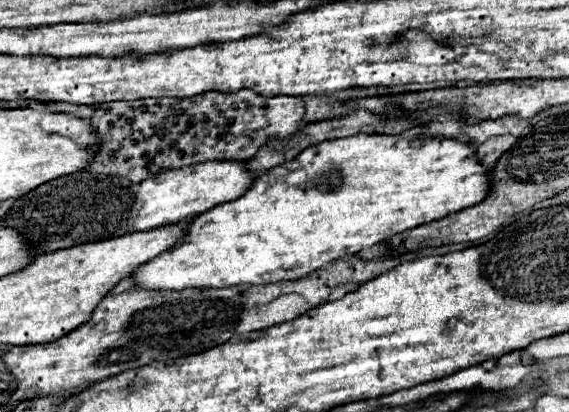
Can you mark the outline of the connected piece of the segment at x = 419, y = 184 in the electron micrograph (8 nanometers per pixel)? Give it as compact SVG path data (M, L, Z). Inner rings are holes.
M357 134L321 142L319 146L303 150L295 160L257 176L237 200L195 216L187 224L181 240L157 258L141 264L131 274L131 280L135 288L149 290L231 288L299 280L345 254L355 254L367 246L385 242L395 234L469 208L481 202L487 190L487 170L477 162L475 150L459 140L427 138L419 148L413 148L411 142L401 136ZM287 178L299 178L299 184L289 184Z

